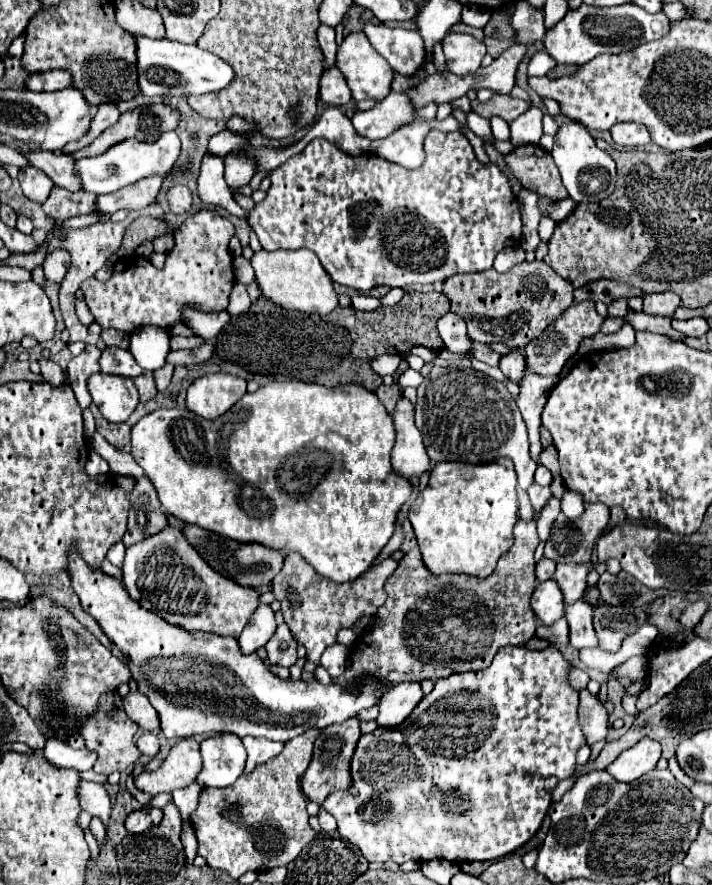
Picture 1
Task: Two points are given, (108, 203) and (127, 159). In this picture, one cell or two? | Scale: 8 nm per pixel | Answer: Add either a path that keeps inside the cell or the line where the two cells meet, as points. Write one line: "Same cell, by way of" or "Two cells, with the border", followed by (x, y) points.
Two cells, with the border (97, 196), (115, 192), (124, 186), (139, 182), (142, 178), (152, 177), (157, 173), (161, 174), (161, 177), (165, 177)

